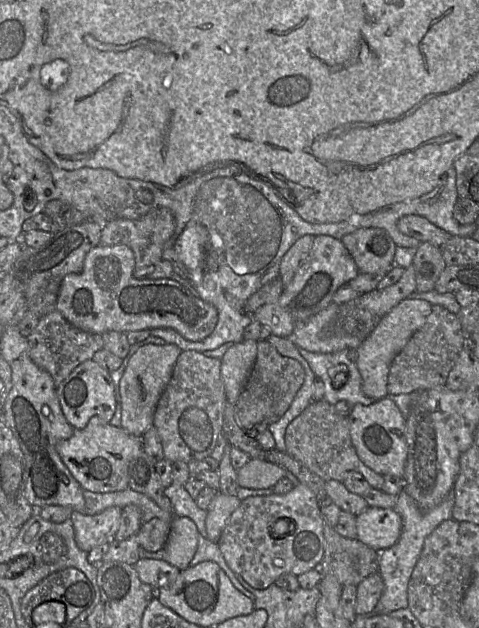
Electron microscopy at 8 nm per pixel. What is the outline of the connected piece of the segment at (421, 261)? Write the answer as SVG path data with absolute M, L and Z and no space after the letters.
M421 242L413 258L416 292L433 290L446 265L440 247L430 242Z

